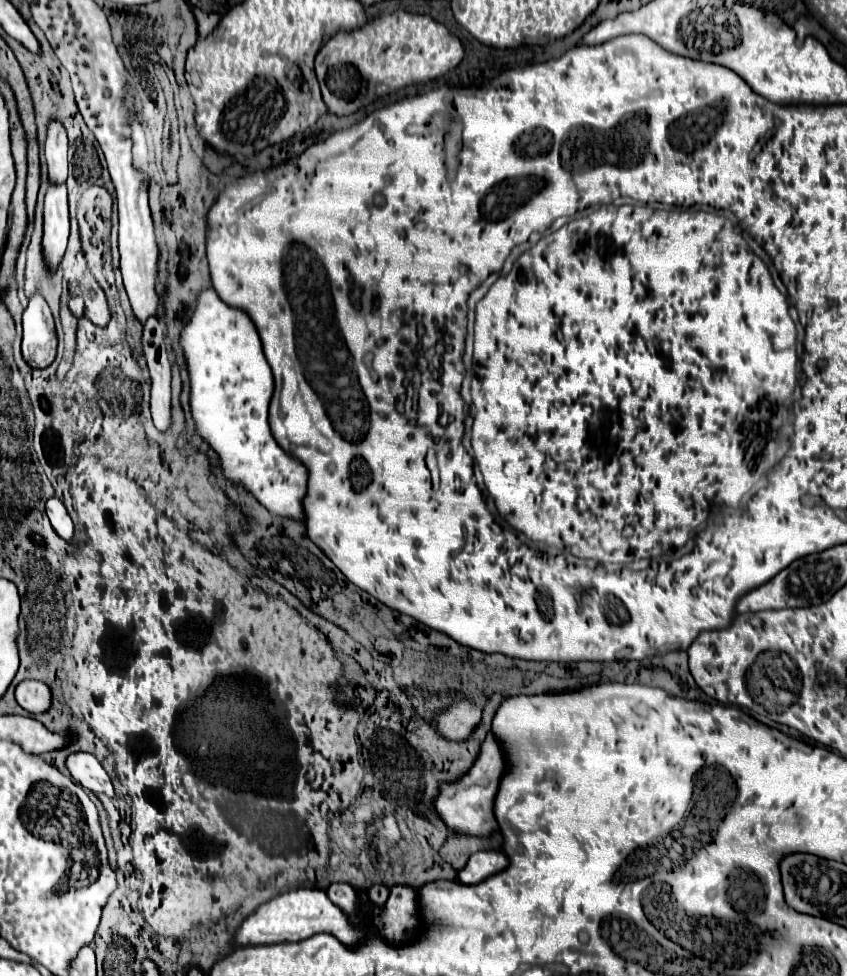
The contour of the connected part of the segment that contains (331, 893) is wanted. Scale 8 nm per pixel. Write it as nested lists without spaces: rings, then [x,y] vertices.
[[[331,884],[327,888],[327,896],[333,904],[337,904],[341,910],[345,910],[349,916],[357,910],[357,890],[349,884]]]

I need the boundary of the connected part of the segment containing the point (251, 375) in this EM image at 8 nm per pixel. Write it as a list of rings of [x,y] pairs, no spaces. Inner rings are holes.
[[[203,288],[195,298],[195,308],[189,316],[189,322],[181,328],[179,344],[189,372],[189,406],[195,422],[195,434],[217,452],[219,468],[225,482],[249,490],[249,494],[271,514],[305,522],[303,500],[307,494],[307,468],[295,456],[285,452],[271,434],[269,404],[275,382],[273,372],[263,354],[259,332],[249,314],[241,308],[225,304],[215,292],[215,288]]]

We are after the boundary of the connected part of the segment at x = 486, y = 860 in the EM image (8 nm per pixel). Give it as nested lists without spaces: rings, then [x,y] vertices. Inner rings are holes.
[[[477,852],[469,858],[467,866],[459,870],[457,880],[465,886],[479,884],[481,880],[487,880],[489,876],[501,872],[509,866],[509,858],[503,852]]]

